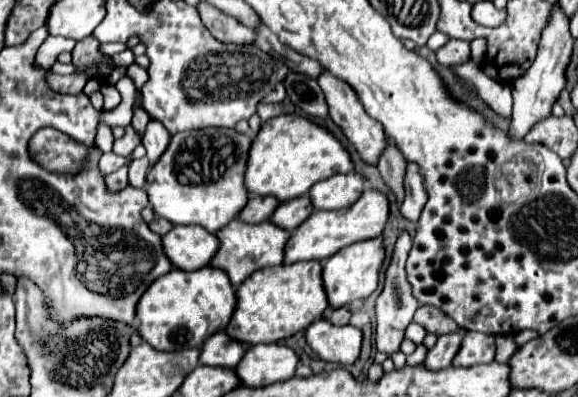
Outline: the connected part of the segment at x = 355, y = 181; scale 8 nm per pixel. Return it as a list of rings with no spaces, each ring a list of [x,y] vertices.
[[[350,171],[346,175],[332,175],[324,183],[316,183],[310,191],[314,209],[342,209],[358,201],[364,191],[364,175]]]

